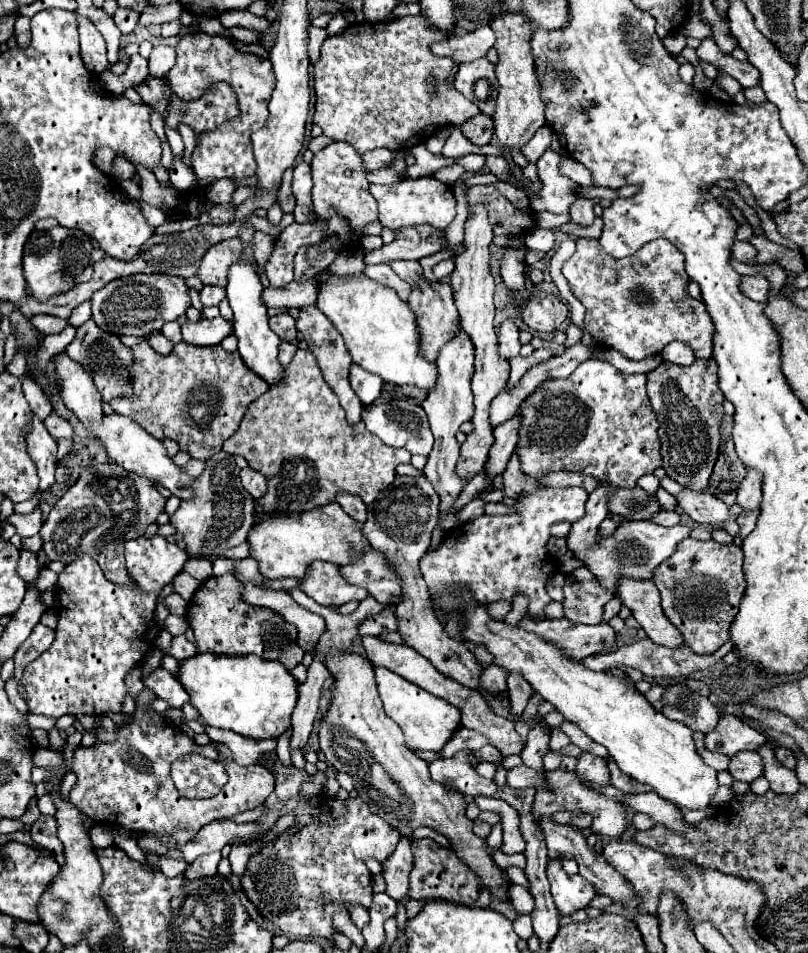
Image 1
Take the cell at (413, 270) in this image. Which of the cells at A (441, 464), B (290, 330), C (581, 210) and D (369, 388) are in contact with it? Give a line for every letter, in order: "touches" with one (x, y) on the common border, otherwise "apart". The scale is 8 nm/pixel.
A: touches (445, 343)
B: apart
C: apart
D: apart

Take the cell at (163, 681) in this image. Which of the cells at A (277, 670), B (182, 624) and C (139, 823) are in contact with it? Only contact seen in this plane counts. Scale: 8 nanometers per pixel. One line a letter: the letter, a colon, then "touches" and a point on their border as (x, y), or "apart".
A: touches (183, 688)
B: apart
C: touches (152, 690)

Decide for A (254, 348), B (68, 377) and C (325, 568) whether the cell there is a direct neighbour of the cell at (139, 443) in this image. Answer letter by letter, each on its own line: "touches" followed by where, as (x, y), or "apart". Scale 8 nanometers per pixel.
A: apart
B: touches (96, 422)
C: apart

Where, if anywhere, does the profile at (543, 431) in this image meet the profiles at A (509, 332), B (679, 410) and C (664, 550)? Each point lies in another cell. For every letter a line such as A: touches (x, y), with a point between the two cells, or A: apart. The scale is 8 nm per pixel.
A: apart
B: touches (656, 418)
C: touches (609, 483)

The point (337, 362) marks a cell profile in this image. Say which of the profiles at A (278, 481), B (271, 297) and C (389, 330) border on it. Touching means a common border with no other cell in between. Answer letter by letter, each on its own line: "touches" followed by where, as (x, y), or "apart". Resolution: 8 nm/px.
A: touches (332, 389)
B: touches (307, 305)
C: touches (336, 331)

